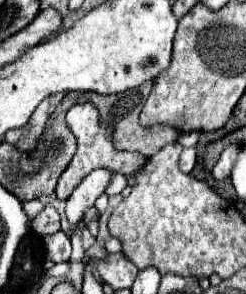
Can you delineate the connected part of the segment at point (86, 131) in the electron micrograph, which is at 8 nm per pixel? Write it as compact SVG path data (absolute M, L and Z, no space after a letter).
M85 102L85 104L75 104L69 112L67 112L67 124L71 128L71 132L75 134L77 138L77 152L71 160L71 164L67 166L67 170L61 174L59 182L57 182L57 188L55 188L55 194L59 200L67 200L73 190L81 184L81 180L97 170L97 168L109 168L113 172L121 172L121 174L131 174L135 172L145 160L147 156L139 154L139 152L127 152L127 150L117 150L113 146L113 126L111 124L103 124L101 122L101 116L97 112L97 108L91 104L91 102Z

